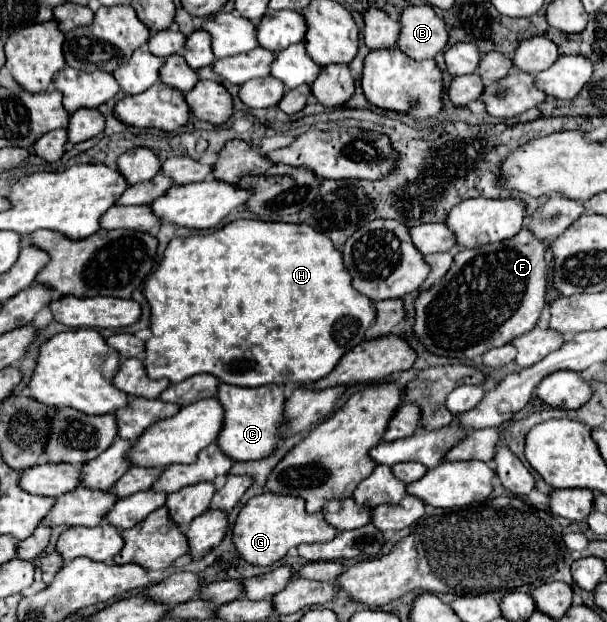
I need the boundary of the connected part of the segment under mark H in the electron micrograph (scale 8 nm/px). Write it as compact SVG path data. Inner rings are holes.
M234 220L210 234L196 234L188 238L174 238L170 240L164 260L160 262L158 270L148 278L144 286L144 296L152 308L152 338L146 342L146 358L144 366L150 378L168 378L172 384L182 382L194 374L214 374L226 384L234 386L266 386L266 384L296 384L296 382L316 382L330 374L338 360L356 344L360 344L366 338L366 330L376 320L376 306L370 298L360 294L352 288L350 272L346 270L342 262L342 252L334 248L330 238L324 234L318 234L308 224L286 224L286 222L262 222L262 220Z

